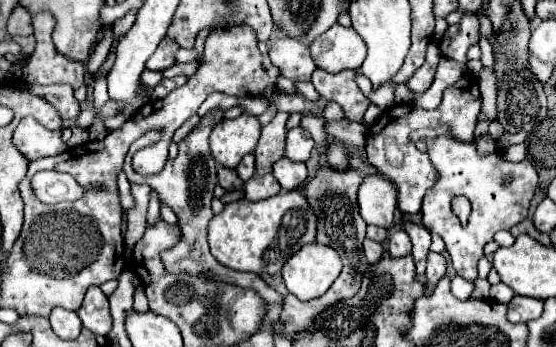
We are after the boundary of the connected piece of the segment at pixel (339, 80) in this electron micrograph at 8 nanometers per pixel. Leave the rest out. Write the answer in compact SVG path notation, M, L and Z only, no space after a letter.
M316 69L312 73L312 83L324 99L336 101L342 107L344 117L348 121L356 121L356 123L362 121L364 111L368 109L368 99L356 85L356 71L330 75L324 73L322 69Z

